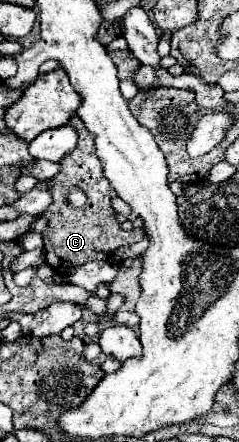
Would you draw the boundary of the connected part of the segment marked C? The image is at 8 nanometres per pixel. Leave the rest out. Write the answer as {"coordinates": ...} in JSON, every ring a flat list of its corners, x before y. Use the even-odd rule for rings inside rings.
{"coordinates":[[73,115,71,117,71,127,79,133,77,147,71,155,67,155,61,161,61,173,51,179,51,193,53,193,53,205,35,219,31,225,31,231,35,229,37,233,43,235,45,239,46,262,59,275,65,275,68,270,75,269,87,261,99,261,107,259,113,251,117,251,123,245,137,243,145,237,145,231,123,231,119,223,113,217,113,207,111,207,111,197,109,197,109,185,107,179,103,177,103,167,99,165,99,157,95,157,95,141,91,133,87,133,83,121],[77,187,87,195,87,205,81,209,75,209,67,203,69,189]]}

